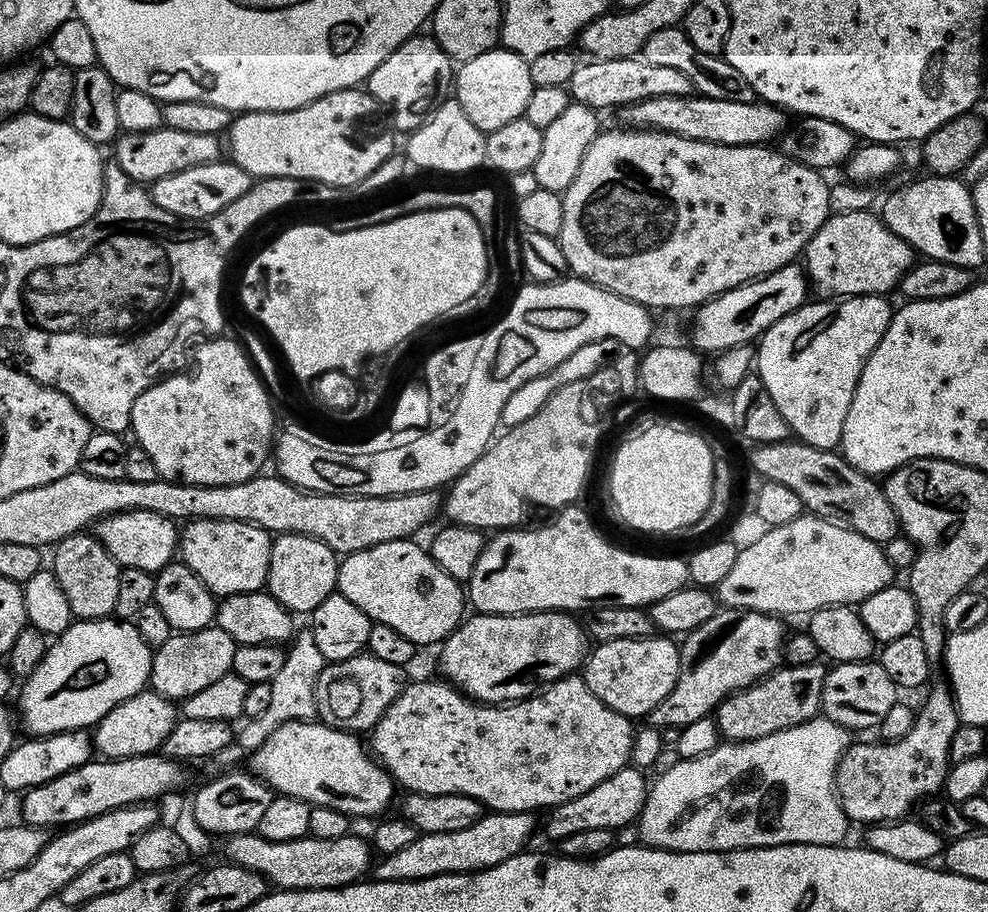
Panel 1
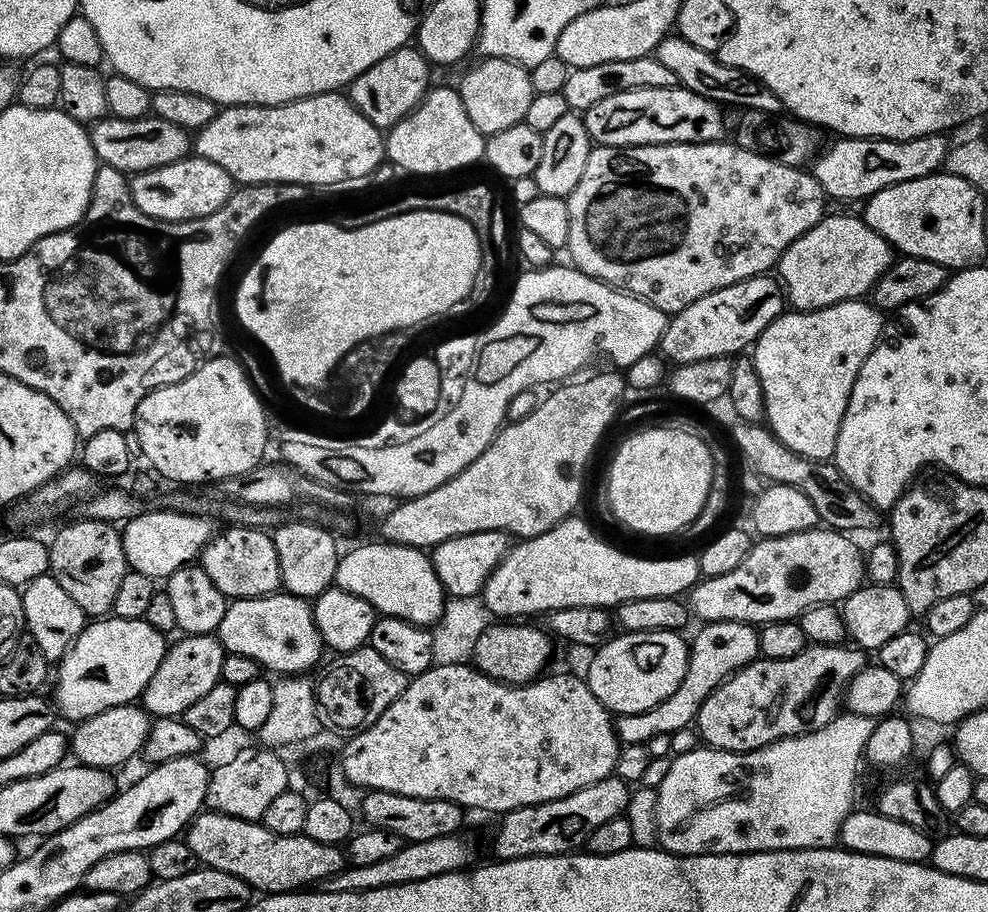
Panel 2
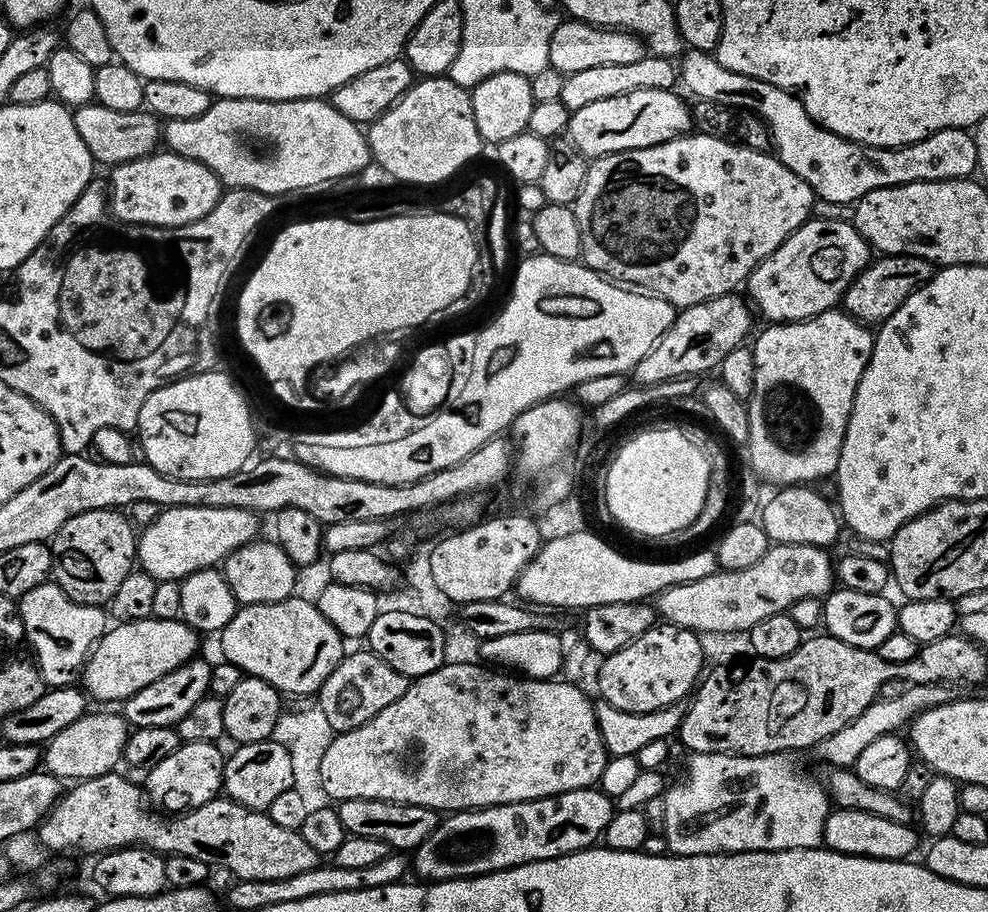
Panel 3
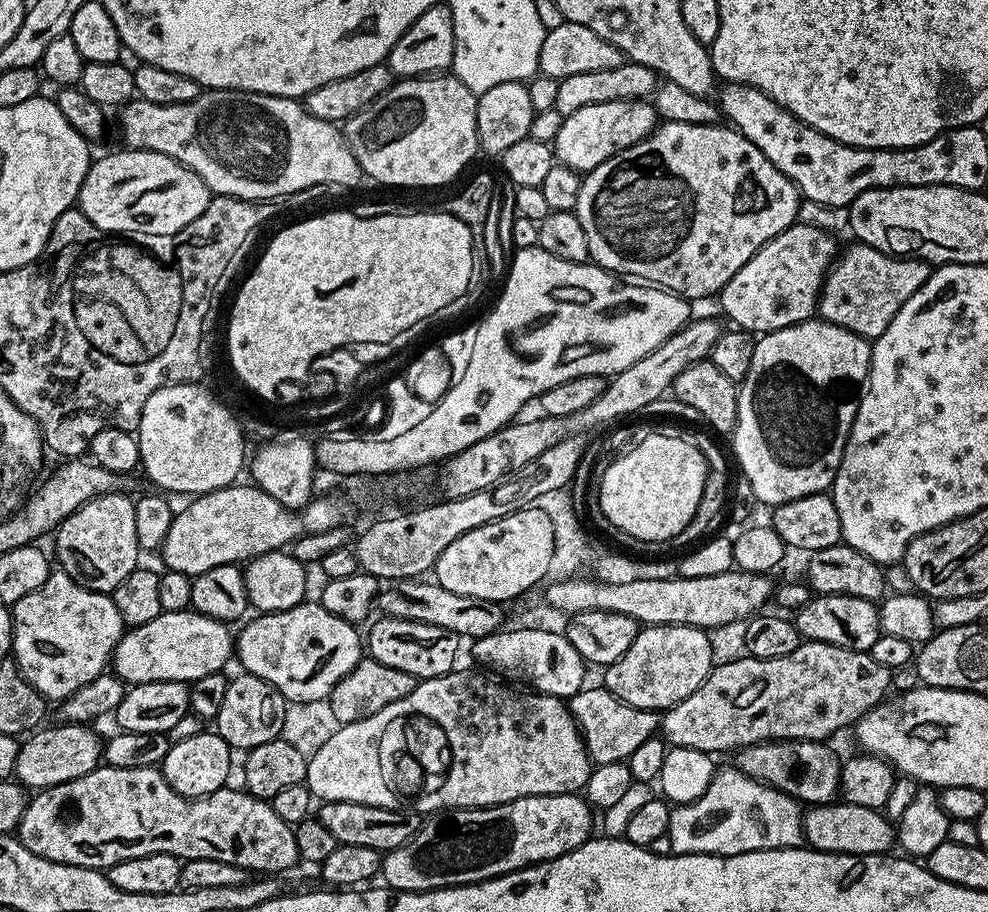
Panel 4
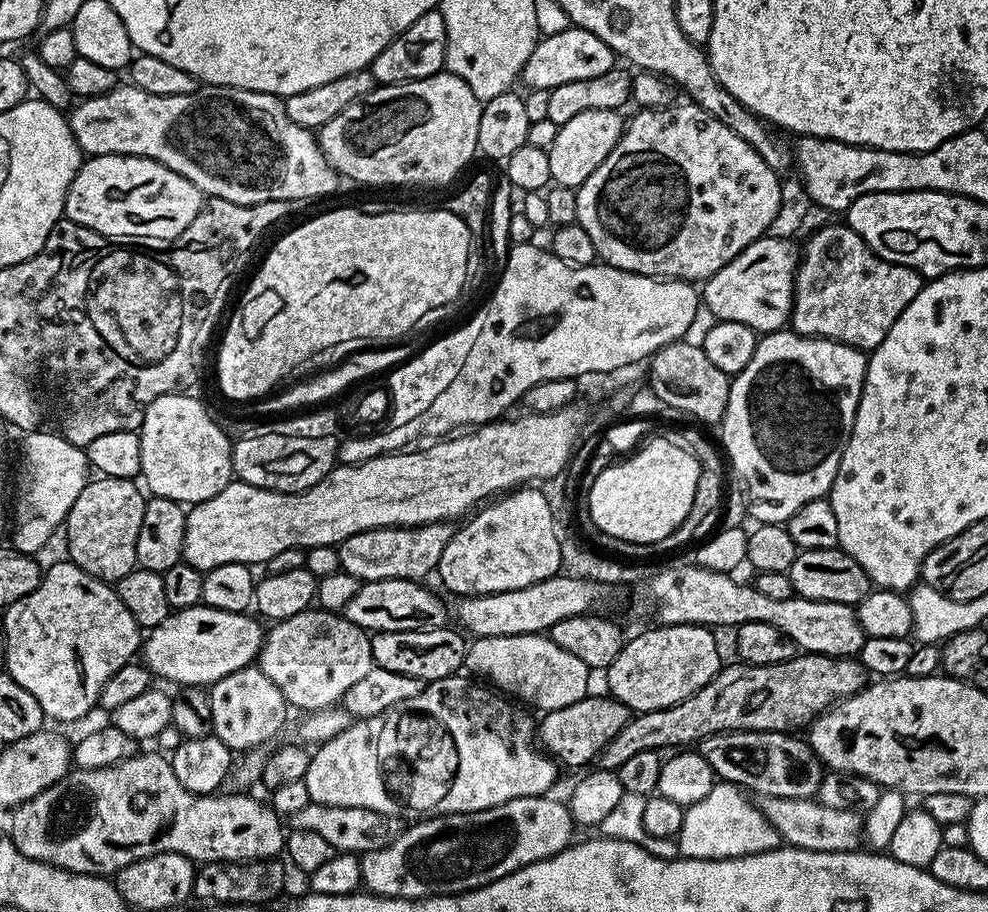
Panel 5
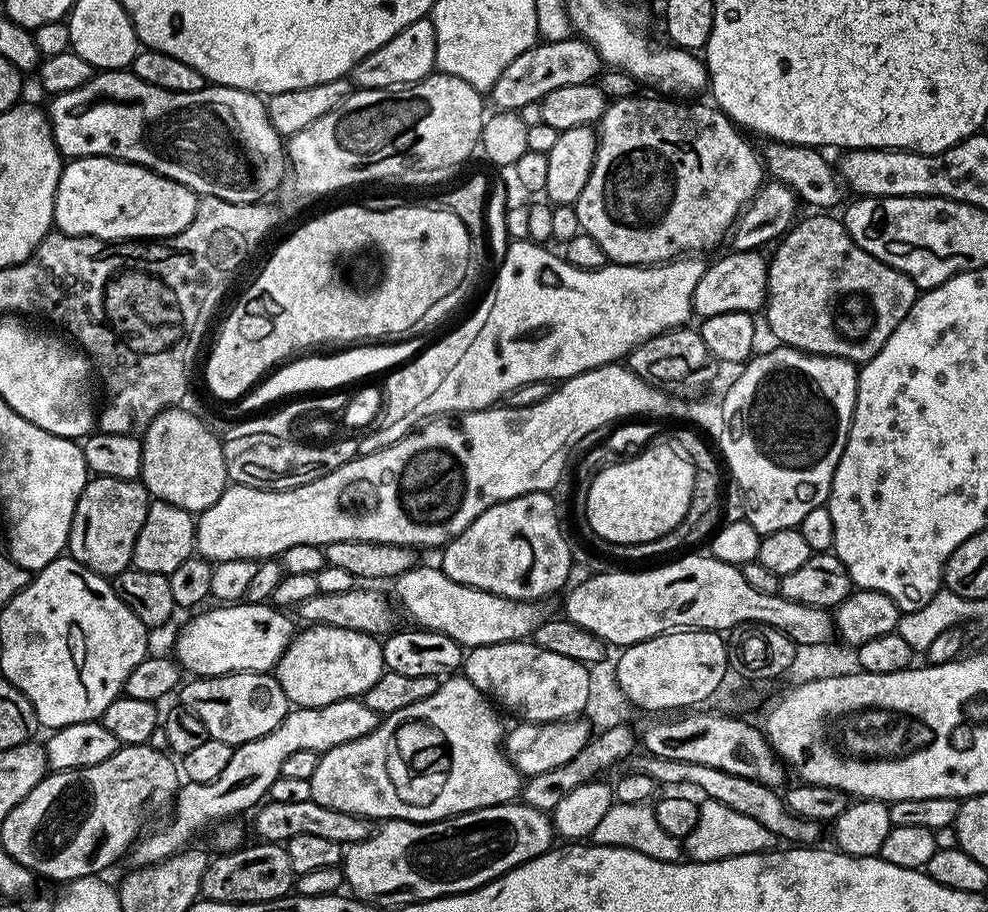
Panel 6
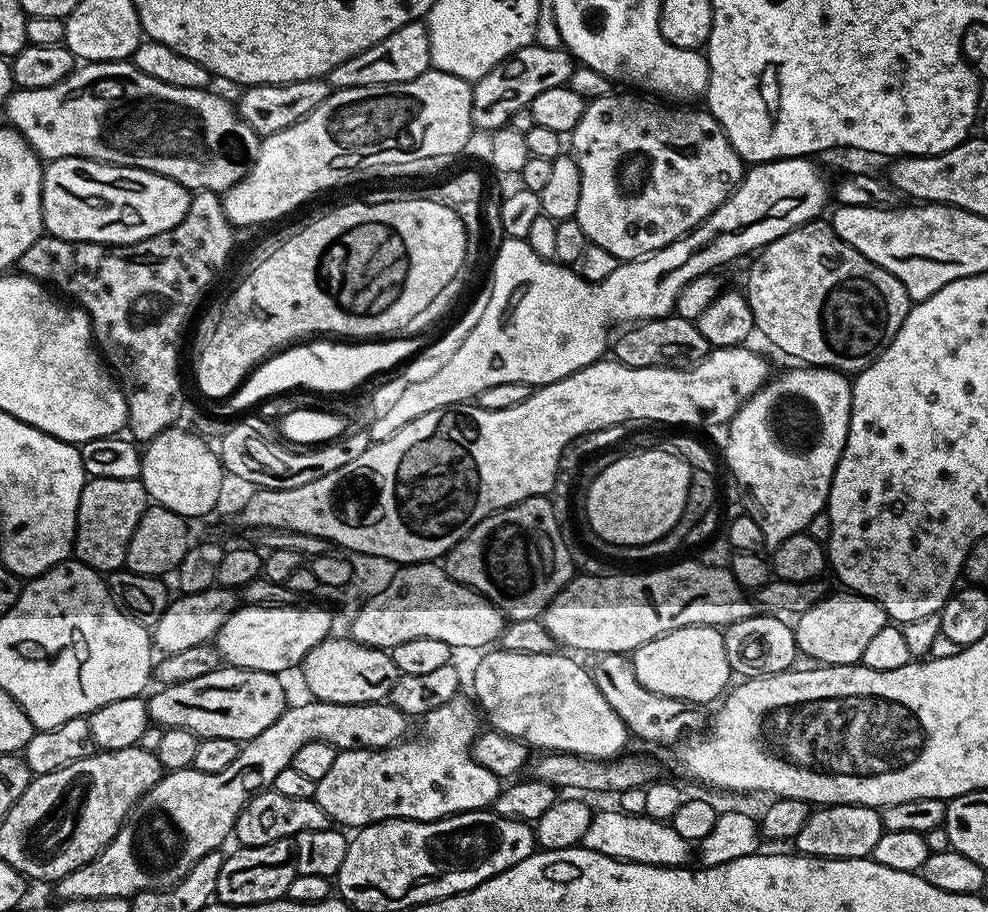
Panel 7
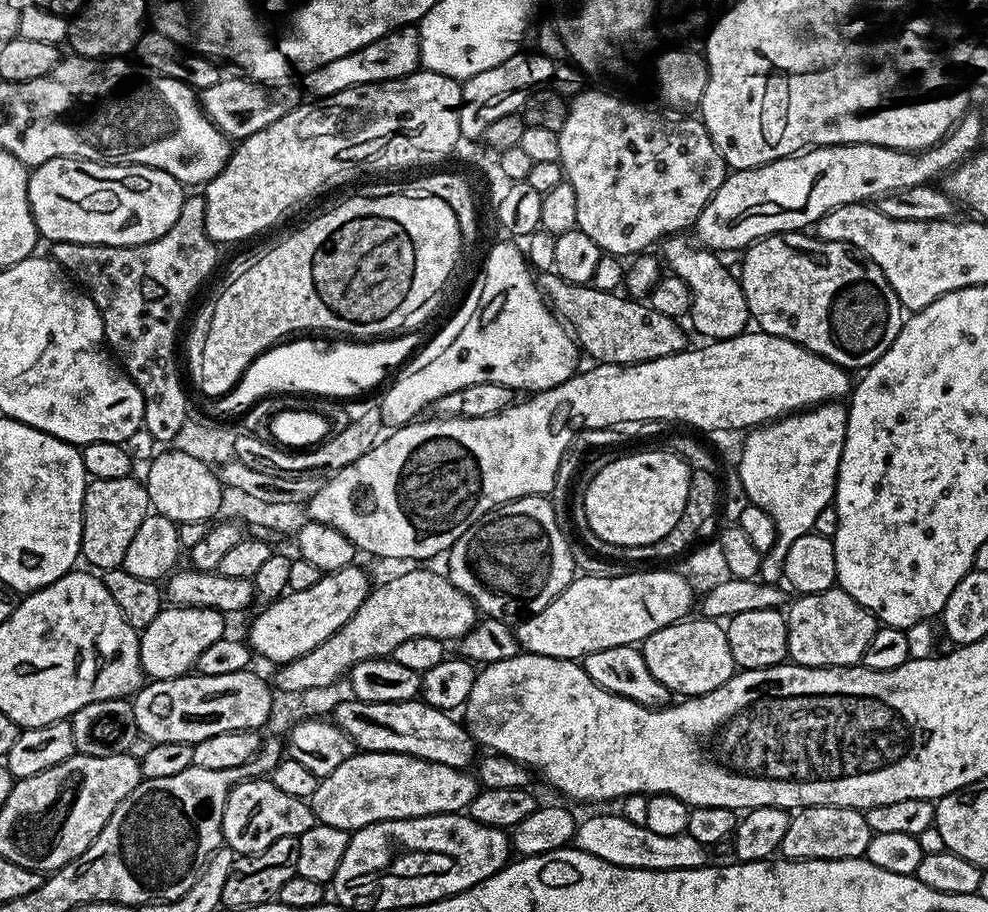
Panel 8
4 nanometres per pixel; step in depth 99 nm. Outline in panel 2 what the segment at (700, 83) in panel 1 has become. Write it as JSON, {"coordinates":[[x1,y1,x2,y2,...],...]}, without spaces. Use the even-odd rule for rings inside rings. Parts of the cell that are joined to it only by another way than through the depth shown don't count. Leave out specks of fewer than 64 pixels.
{"coordinates":[[670,34,655,50,655,56,662,66,667,66,673,72,677,85,681,88,694,90,694,94,702,94,702,98,715,100,721,106,737,104,737,109,760,108,763,112,773,114,781,111,782,105,778,97,760,80,750,74,738,70,734,66,726,66,713,53,698,50,691,42,686,42,678,34]]}

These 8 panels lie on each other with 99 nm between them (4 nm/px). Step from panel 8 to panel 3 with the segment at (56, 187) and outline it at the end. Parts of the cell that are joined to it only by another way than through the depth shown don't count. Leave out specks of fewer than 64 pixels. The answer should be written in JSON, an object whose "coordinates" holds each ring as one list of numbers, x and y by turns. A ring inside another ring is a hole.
{"coordinates":[[167,150,143,156,134,162,117,164,111,169,110,211,125,224,152,224,156,228,177,228,194,222,220,201,222,185,202,162,177,156]]}

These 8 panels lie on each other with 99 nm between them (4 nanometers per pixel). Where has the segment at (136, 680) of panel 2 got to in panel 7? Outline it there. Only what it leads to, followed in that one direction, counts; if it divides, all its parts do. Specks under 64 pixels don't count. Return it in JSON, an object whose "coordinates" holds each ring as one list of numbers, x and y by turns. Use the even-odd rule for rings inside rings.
{"coordinates":[[299,603,283,604,273,608,255,606,237,607,230,618,218,629,214,645,220,652,225,665,245,668,246,670,268,671,285,674,292,667,303,665,306,654,318,646,318,642,329,639,332,616,316,604,300,608]]}

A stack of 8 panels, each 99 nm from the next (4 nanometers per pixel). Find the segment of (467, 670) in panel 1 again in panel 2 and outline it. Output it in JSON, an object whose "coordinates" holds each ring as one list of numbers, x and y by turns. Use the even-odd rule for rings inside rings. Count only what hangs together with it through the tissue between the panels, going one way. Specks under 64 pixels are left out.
{"coordinates":[[493,622,489,625,487,629,481,634,481,636,477,640,477,645,474,646,473,654,471,656,471,663,478,669,479,672,485,672,487,676,490,678,494,678,495,680,501,680,504,684,526,684,529,680,535,680,537,677,541,675,545,671,544,668,548,664,548,659,552,656,552,644,554,645,554,640,551,635,543,627,537,626,535,628,535,623,532,622]]}

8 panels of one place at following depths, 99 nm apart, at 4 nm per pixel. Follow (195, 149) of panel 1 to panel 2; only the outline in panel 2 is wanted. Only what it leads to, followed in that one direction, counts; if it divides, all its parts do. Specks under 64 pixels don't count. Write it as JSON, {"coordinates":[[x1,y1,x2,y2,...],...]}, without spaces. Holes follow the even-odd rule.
{"coordinates":[[151,114,142,118,107,115,91,125,90,135,97,161,114,166,114,170,125,174,154,170,179,160,187,160,194,148,193,137,182,126,174,126,174,122,166,122,166,118]]}

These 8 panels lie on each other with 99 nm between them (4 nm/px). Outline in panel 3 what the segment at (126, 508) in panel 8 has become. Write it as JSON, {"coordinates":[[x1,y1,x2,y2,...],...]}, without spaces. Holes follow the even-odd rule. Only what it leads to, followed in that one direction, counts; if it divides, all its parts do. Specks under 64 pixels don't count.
{"coordinates":[[114,508,90,510,64,523,50,541,52,549,51,579,67,596,79,604,104,606,111,601,122,578,134,570,137,533,123,511]]}

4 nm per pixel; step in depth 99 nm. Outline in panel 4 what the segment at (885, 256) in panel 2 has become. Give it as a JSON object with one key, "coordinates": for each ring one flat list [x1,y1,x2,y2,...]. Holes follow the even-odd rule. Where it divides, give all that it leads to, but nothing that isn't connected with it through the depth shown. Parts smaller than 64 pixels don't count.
{"coordinates":[[803,222,794,223,782,230,782,234,763,244,758,254,754,254,754,258,750,258,750,262,746,262,746,266,742,266,742,270,738,270,730,282,726,282,724,289,718,293,720,308,736,323,733,325,737,329,753,334,782,330,786,326,801,324,803,320,811,320,818,308,824,278,837,255,836,240,826,229]]}

